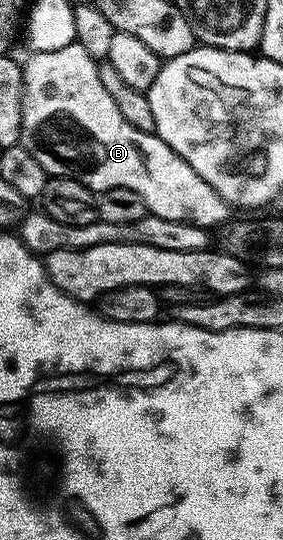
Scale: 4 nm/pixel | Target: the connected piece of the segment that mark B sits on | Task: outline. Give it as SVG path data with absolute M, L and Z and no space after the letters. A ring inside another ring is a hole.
M74 44L60 47L56 51L31 52L29 56L30 58L24 61L22 71L20 143L28 151L32 151L36 163L44 167L46 174L52 177L76 179L93 189L95 194L108 191L112 187L129 187L132 191L136 191L136 195L140 195L140 199L144 199L147 210L160 219L186 221L190 225L199 225L202 229L209 230L213 230L214 225L225 226L231 220L231 205L212 186L204 183L204 179L200 179L200 175L196 175L196 171L192 171L192 167L188 167L188 163L180 159L180 155L176 155L176 151L172 151L168 143L161 141L154 133L145 133L132 127L132 123L128 123L128 119L120 115L116 103L112 103L112 95L104 95L103 92L92 97L74 97ZM74 115L90 131L98 135L98 137L86 137L86 167L84 167L84 157L80 157L74 167Z

